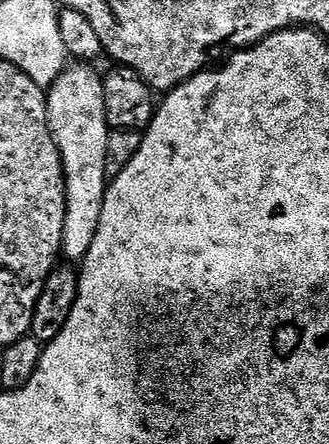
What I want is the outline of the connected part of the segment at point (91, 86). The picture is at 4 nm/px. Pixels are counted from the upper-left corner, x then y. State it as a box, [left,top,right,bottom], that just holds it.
[46,61,112,261]

